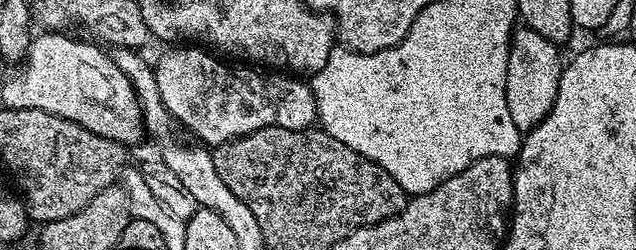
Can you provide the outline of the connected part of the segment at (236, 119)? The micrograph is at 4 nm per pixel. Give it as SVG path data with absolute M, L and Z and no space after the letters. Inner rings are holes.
M175 44L164 50L167 51L160 56L159 63L156 61L153 66L157 92L161 92L161 100L172 119L178 125L180 122L188 126L204 147L214 148L230 142L232 138L270 126L306 130L316 125L315 91L298 77L283 72L264 72L247 64L232 64L195 44Z

